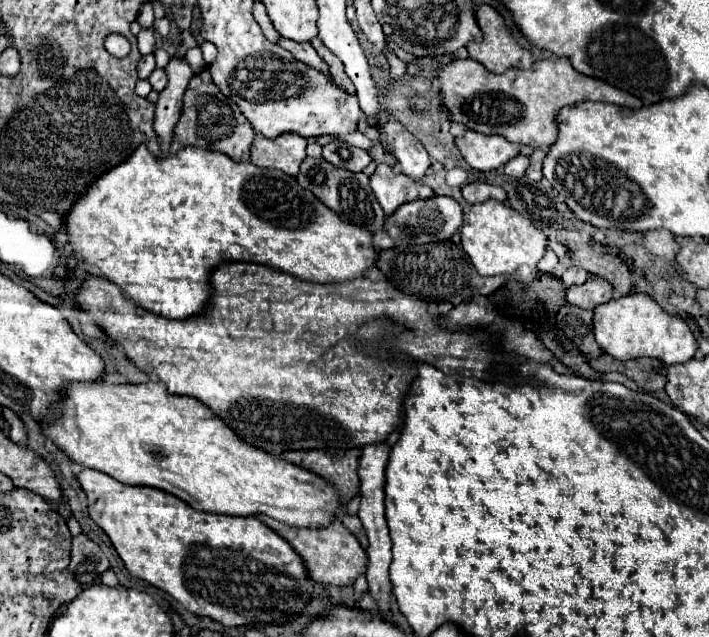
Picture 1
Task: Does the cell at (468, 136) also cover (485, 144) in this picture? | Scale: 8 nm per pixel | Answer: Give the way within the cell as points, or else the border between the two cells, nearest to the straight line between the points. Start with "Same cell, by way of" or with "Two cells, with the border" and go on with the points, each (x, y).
Same cell, by way of (477, 139)

